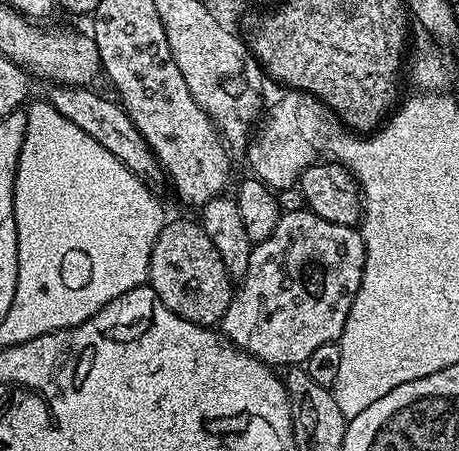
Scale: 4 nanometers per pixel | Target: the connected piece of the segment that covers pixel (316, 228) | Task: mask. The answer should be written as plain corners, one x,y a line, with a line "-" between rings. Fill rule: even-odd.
308,208
284,212
279,224
275,224
275,232
271,232
267,240
254,245
251,264
247,264
247,272
240,279
227,312
221,317
220,333
267,366
288,368
302,365
315,348
340,339
364,271
365,245
360,229
331,224
331,220
315,216

